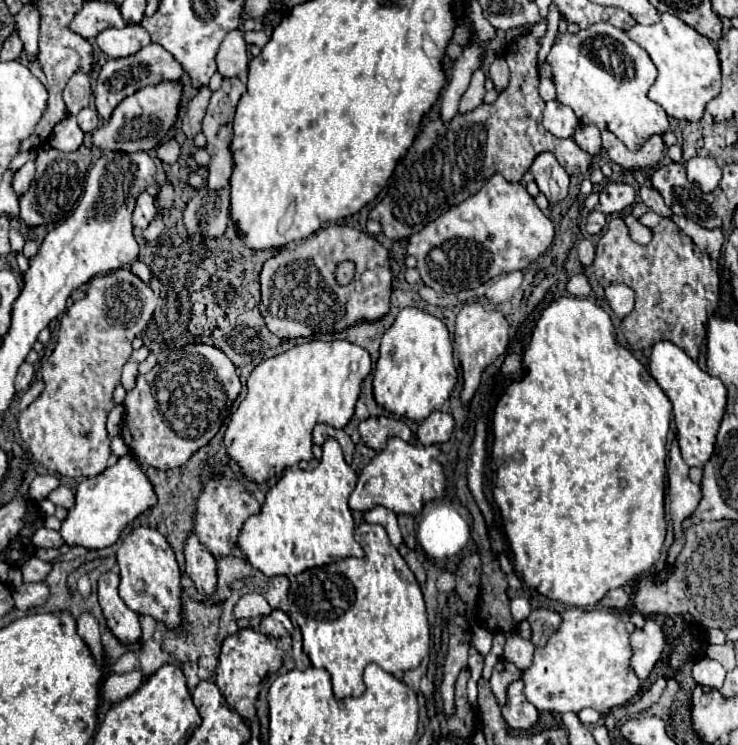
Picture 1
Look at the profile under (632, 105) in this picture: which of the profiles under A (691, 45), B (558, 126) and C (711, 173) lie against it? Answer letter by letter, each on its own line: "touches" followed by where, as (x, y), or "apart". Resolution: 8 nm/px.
A: touches (656, 69)
B: touches (570, 107)
C: apart

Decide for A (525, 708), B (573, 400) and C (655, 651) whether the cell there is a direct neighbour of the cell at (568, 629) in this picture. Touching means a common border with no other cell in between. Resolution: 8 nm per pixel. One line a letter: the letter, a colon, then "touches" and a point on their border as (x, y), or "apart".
A: touches (526, 697)
B: touches (581, 607)
C: touches (631, 661)

